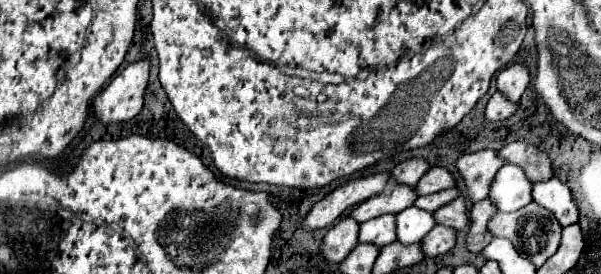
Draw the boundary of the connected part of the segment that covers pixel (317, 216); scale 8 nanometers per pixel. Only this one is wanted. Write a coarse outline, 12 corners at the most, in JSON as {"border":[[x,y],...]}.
{"border":[[388,174],[346,182],[312,206],[302,228],[334,224],[386,188]]}

